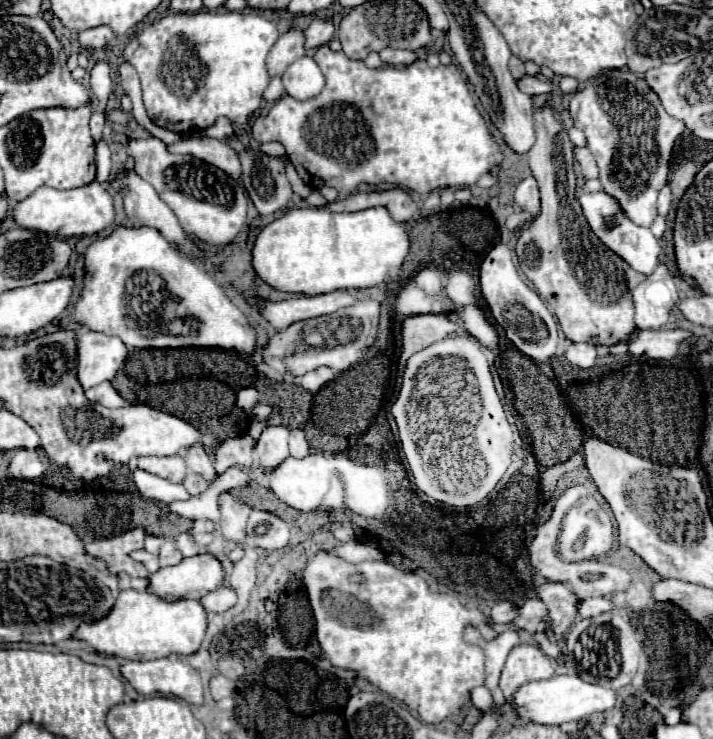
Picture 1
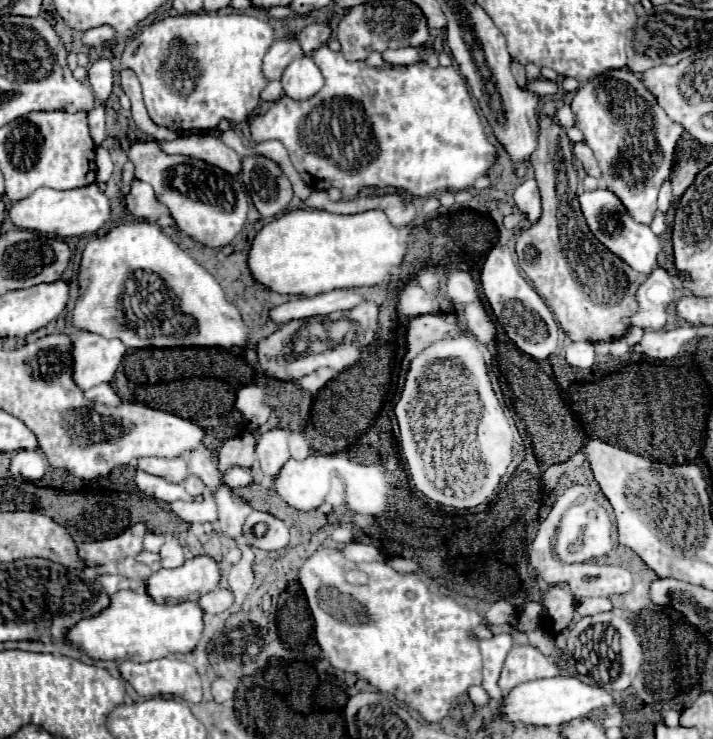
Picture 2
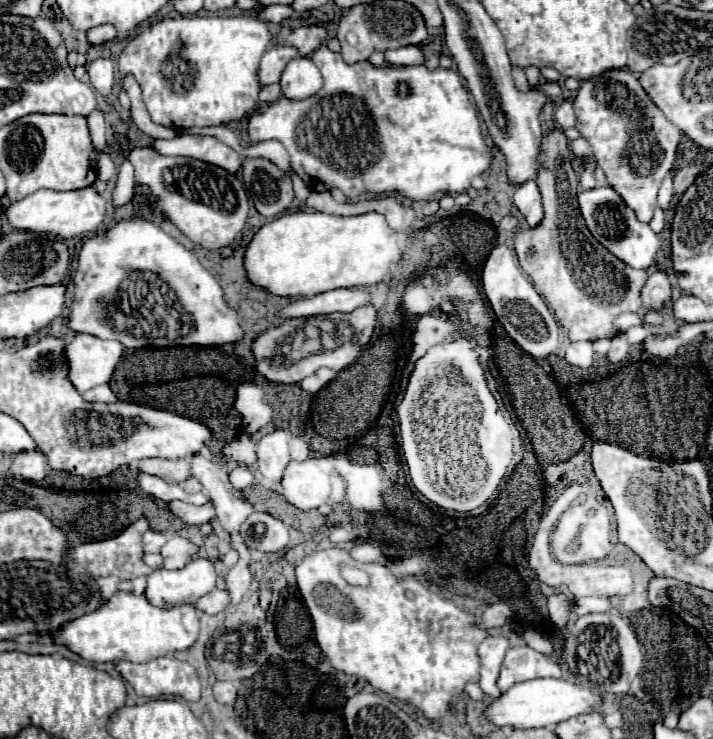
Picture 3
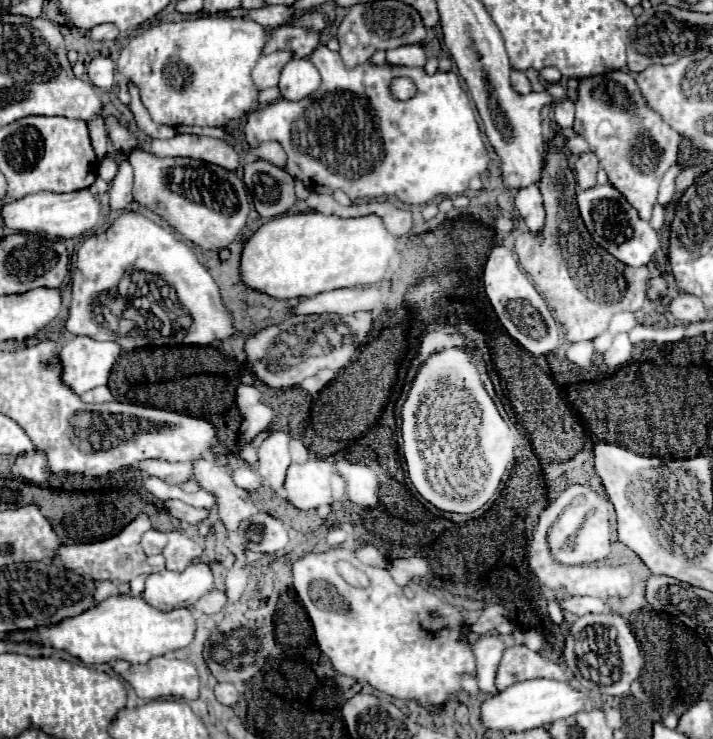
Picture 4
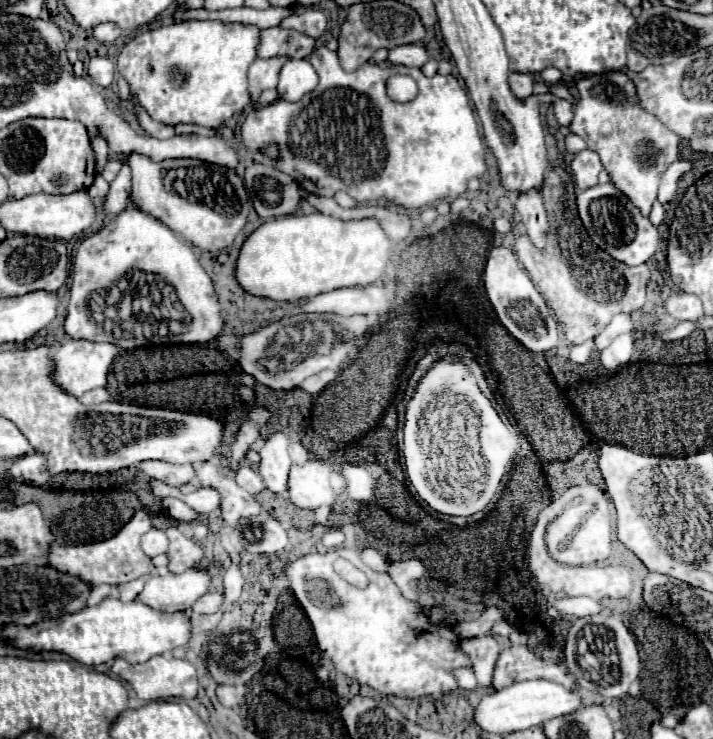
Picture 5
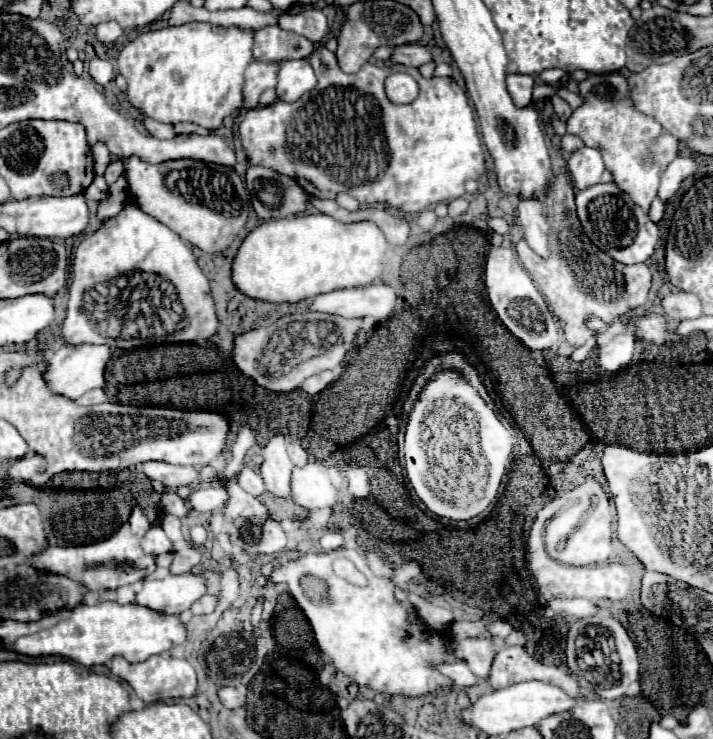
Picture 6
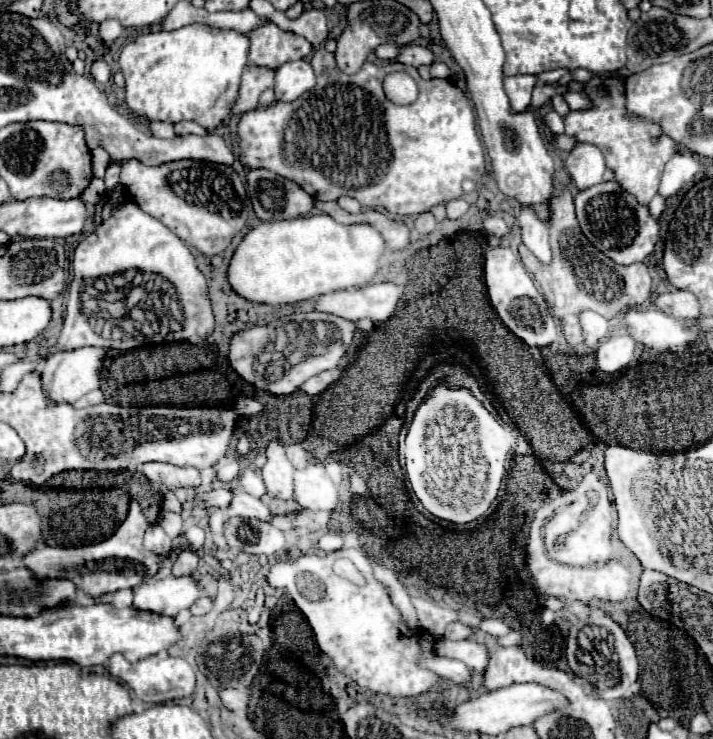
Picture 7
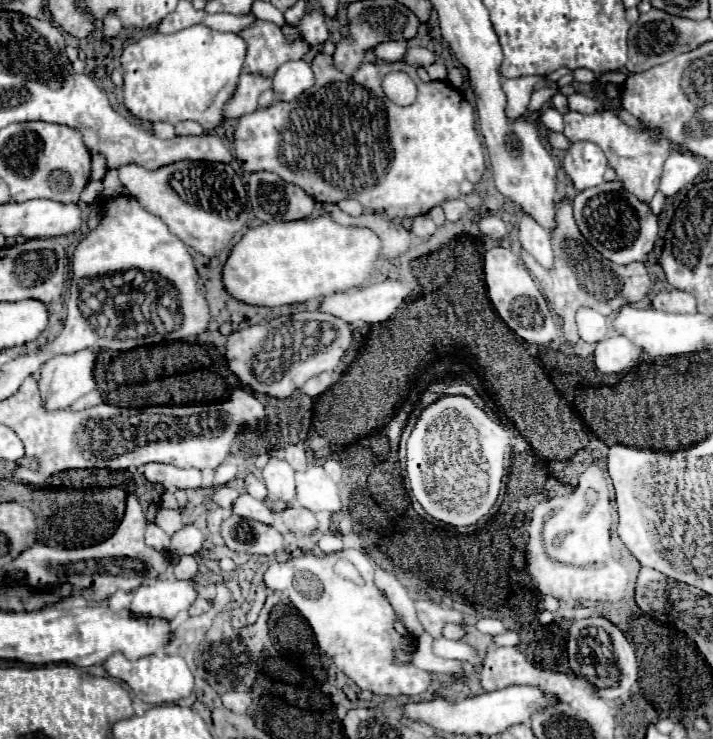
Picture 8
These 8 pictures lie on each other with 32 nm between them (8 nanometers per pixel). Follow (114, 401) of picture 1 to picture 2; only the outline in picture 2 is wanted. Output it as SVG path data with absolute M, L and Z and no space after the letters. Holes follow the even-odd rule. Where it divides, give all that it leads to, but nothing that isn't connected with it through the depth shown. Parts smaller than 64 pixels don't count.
M100 384L100 386L94 386L90 390L84 392L88 400L92 402L100 402L100 404L106 404L106 406L118 406L122 404L122 400L118 398L118 394L112 390L110 384Z

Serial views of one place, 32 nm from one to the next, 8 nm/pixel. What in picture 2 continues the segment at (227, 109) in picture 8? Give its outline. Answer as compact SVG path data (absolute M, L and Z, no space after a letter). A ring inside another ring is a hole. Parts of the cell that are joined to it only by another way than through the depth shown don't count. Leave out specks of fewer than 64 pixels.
M288 34L276 40L264 58L264 76L268 80L278 80L284 68L300 56L304 56L304 52L300 48L300 42L296 40L296 34Z

